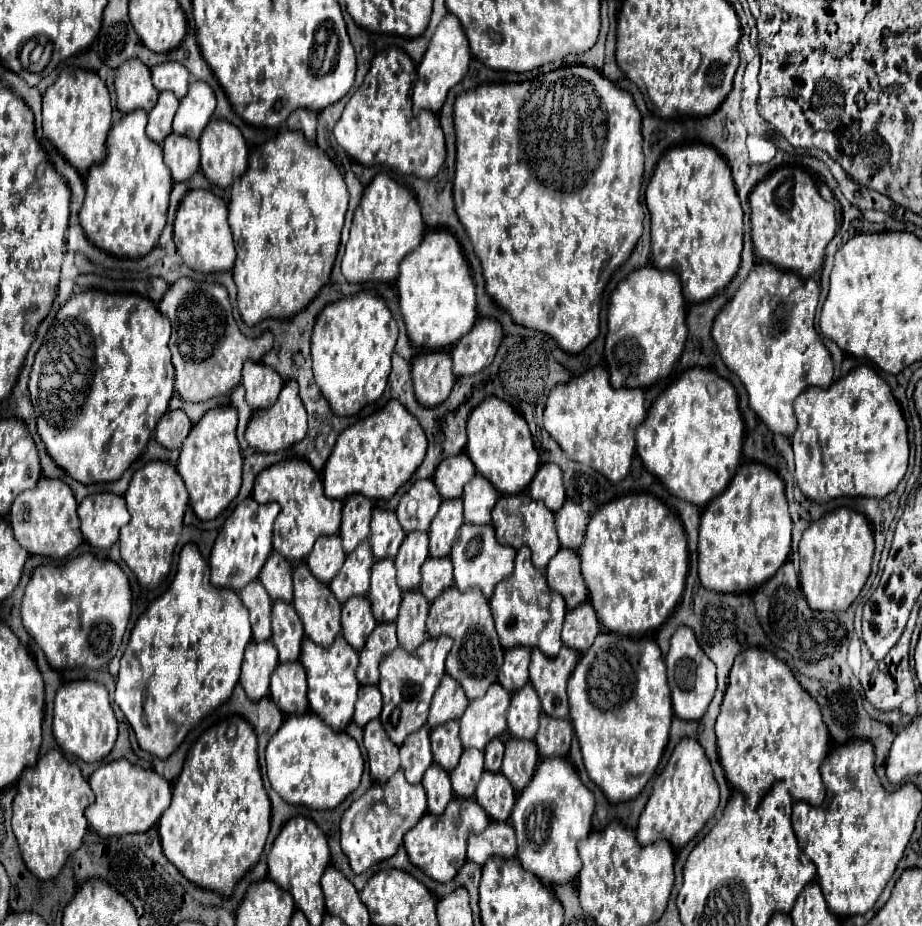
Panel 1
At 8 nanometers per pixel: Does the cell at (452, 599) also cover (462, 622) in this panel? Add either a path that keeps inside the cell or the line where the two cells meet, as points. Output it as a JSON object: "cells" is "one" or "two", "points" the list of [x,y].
{"cells":"one","points":[[467,618]]}

